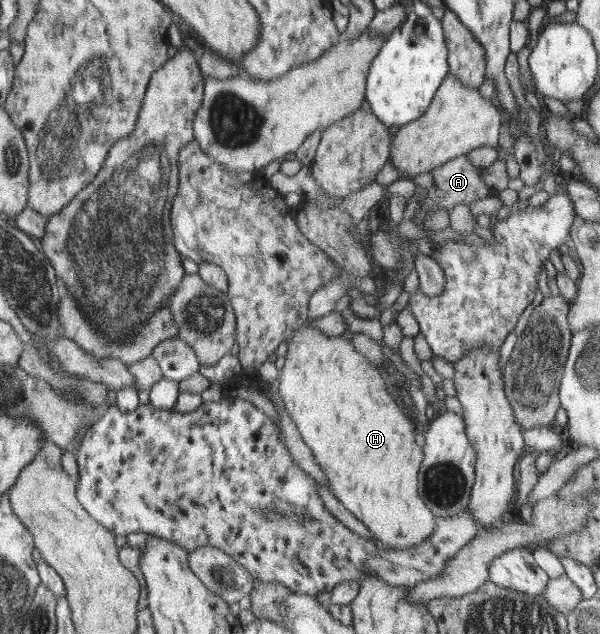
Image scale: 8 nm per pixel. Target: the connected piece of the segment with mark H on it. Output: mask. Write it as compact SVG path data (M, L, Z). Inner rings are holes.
M306 321L288 342L285 363L279 376L279 394L285 410L305 445L311 448L330 491L335 498L361 520L370 536L386 548L405 550L421 545L436 528L436 516L425 506L418 493L418 473L423 450L416 444L409 414L387 390L381 372L363 354L355 351L352 340L327 336L312 321Z

